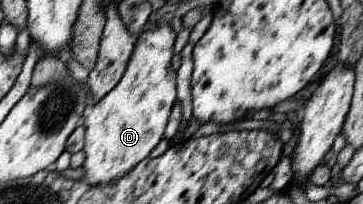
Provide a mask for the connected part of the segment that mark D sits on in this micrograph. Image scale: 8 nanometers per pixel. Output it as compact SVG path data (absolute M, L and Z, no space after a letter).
M171 22L159 24L151 29L144 30L137 37L132 55L128 60L124 75L118 85L107 93L91 112L84 117L85 144L82 151L85 153L85 162L82 166L86 170L84 180L92 185L111 184L125 176L135 165L144 158L165 137L165 129L170 112L176 101L176 72L171 69L171 59L174 57L174 42L177 33L172 30Z

